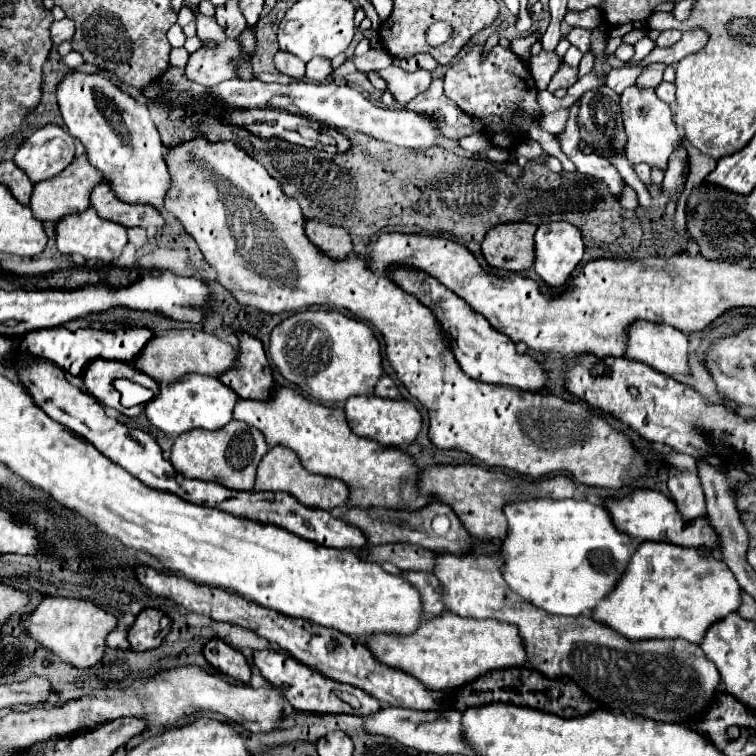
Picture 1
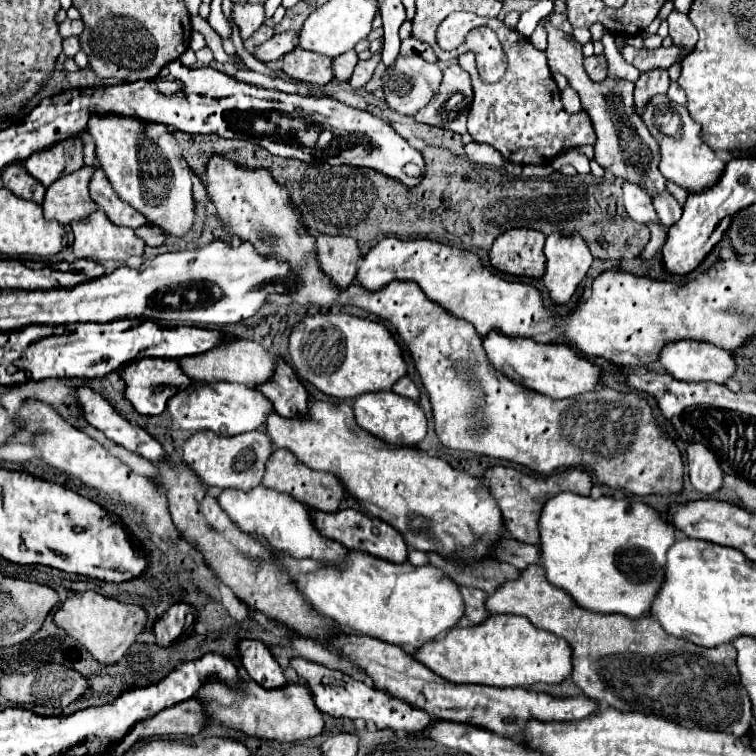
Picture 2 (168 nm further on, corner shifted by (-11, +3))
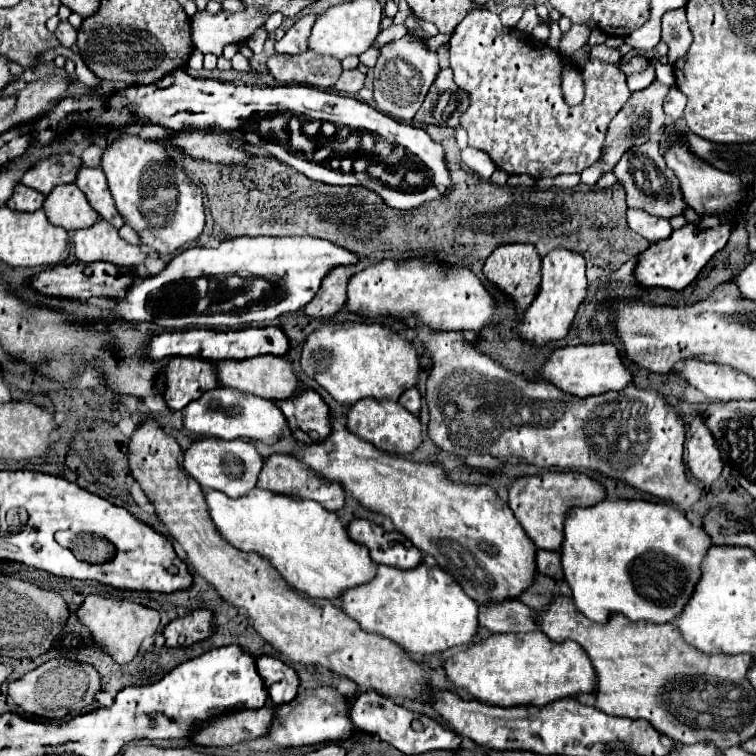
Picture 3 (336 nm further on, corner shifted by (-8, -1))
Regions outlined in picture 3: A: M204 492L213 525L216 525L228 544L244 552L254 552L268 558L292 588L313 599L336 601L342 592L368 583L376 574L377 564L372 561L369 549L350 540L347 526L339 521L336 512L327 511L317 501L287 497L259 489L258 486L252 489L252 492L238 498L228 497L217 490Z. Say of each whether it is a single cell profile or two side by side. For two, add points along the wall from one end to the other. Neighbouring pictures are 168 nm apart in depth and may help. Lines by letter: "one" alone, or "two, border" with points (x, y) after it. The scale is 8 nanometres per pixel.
A: one

